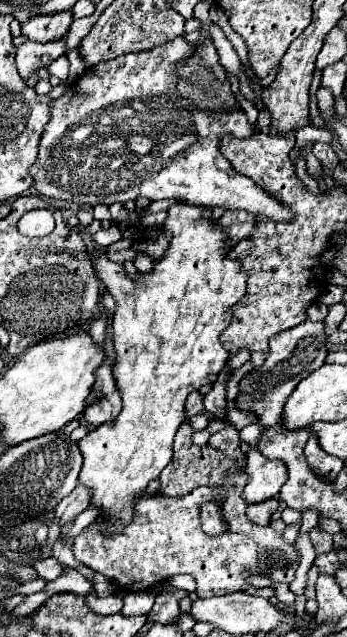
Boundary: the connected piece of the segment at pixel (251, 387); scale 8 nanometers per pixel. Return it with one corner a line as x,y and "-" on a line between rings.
302,322
290,330
272,336
272,348
268,358
258,370
248,372
238,384
238,396
234,400
236,410
258,414
264,426
280,424
280,406
284,406
284,398
292,394
300,380
318,370
326,358
328,350
324,348
324,324
322,322

